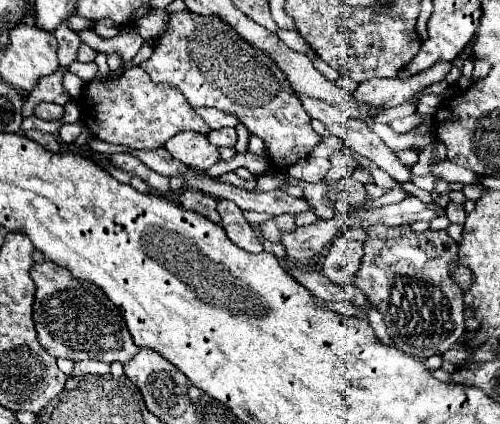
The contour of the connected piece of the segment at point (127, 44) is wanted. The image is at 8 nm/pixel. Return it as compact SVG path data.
M93 28L89 30L79 30L77 32L81 42L93 46L97 52L105 52L105 54L111 54L111 52L119 52L123 56L123 60L132 60L135 54L139 52L141 46L143 46L143 38L137 34L137 32L125 32L120 31L119 36L115 38L101 38L99 34L95 34Z

